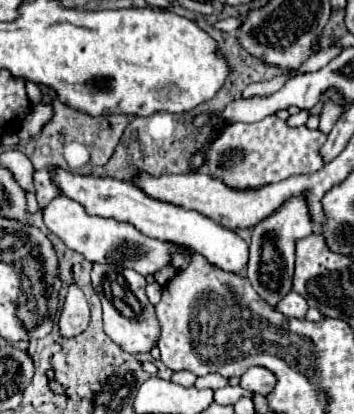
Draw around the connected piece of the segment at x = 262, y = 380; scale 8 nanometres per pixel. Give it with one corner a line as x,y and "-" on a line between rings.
253,366
241,376
239,386
243,390
251,390
257,394
269,394
269,390
273,390
273,386
275,386
275,376
261,366

